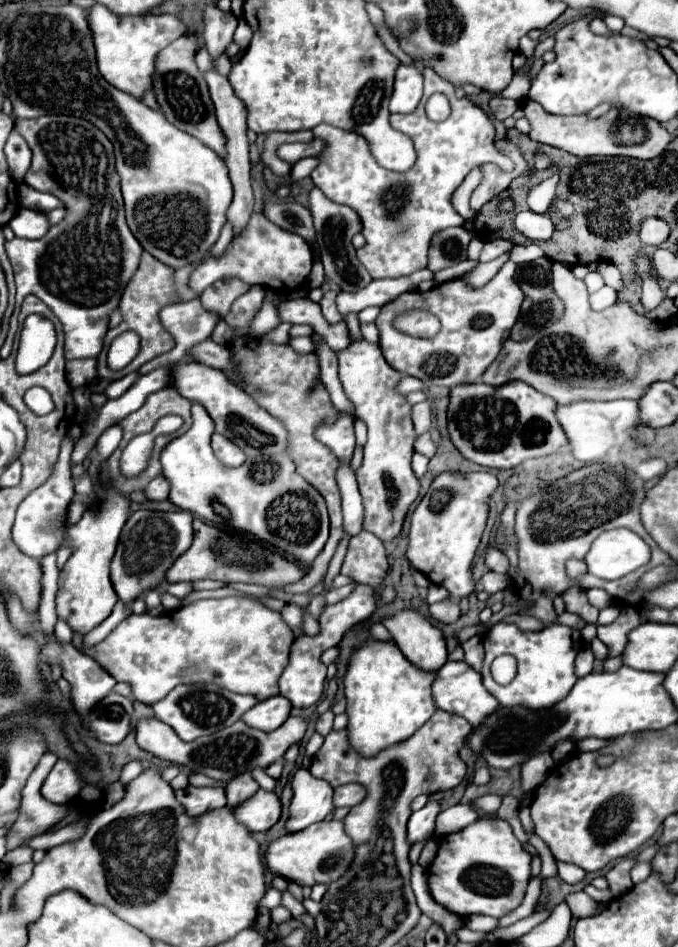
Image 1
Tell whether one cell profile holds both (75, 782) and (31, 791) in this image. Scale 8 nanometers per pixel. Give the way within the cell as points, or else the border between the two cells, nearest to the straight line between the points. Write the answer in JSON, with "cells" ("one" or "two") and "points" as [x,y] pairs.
{"cells":"two","points":[[58,760],[51,772],[49,772],[47,779],[43,782],[40,791],[43,798],[55,804],[69,804]]}

